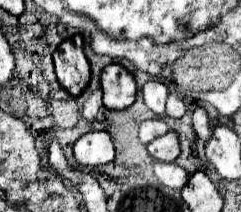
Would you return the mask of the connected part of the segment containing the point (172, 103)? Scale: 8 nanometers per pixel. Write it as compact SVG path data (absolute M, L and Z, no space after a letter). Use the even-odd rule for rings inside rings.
M168 95L168 105L166 105L166 115L168 117L182 117L186 113L186 105L182 99L176 95Z

